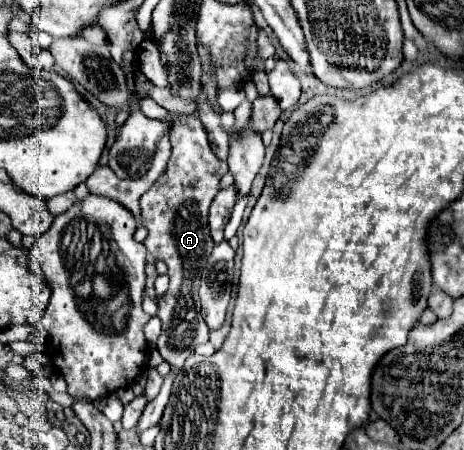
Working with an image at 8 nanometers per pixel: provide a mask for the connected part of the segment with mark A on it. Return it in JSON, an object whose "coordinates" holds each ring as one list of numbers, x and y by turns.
{"coordinates":[[180,116,174,122,170,144,172,156,166,172,140,198,140,218,142,226,148,230,144,246,152,258,168,264,170,274,166,300,158,304,158,316,162,320,158,352,172,368,182,368,184,360,194,352,194,348,210,338,210,330,200,314,198,284,202,270,206,268,206,260,214,248,208,228,208,208,220,190,218,182,228,172,228,164,216,158,202,122,194,116]]}

